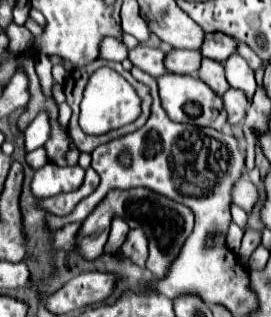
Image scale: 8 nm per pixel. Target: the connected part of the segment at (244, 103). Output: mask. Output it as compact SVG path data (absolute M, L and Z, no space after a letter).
M228 89L228 93L224 93L222 99L224 99L224 107L228 109L228 123L240 125L246 117L248 107L250 107L246 93L242 93L240 89Z

